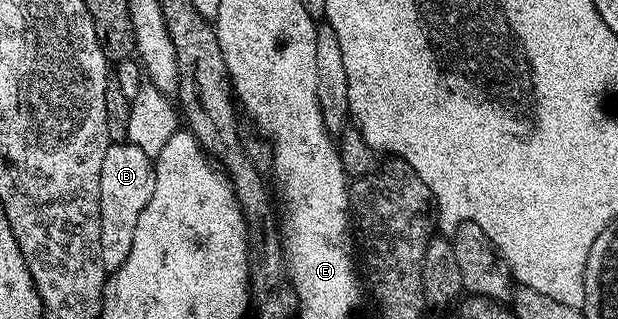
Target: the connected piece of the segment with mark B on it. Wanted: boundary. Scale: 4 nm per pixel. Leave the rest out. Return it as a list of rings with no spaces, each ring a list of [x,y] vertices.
[[[124,142],[110,143],[103,158],[103,174],[99,178],[99,210],[101,211],[101,233],[99,234],[99,254],[103,258],[103,266],[107,270],[116,270],[127,262],[127,254],[131,254],[131,242],[135,242],[135,226],[139,226],[139,216],[151,202],[151,194],[155,190],[154,161],[139,146]]]

